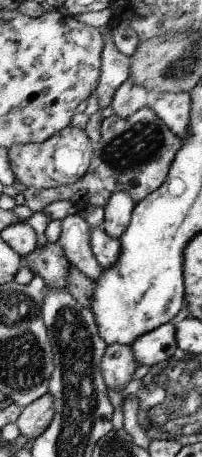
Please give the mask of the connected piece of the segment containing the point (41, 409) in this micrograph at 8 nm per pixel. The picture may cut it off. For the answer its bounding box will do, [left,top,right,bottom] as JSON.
[16,391,55,440]

